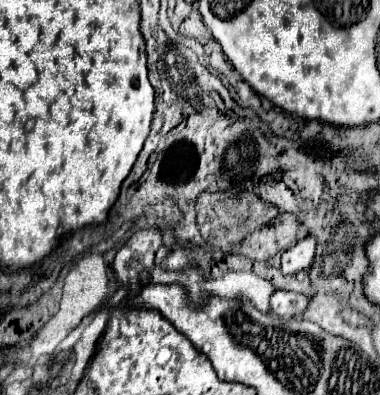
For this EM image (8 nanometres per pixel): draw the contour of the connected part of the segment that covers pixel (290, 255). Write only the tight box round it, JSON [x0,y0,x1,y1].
[280,236,316,274]

